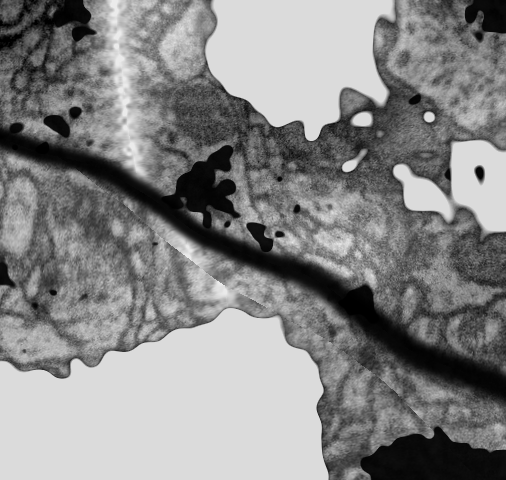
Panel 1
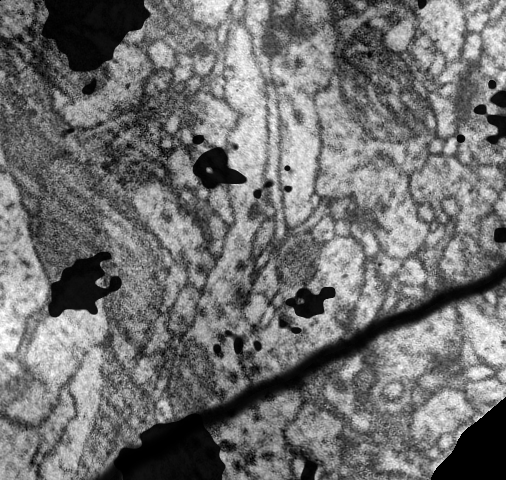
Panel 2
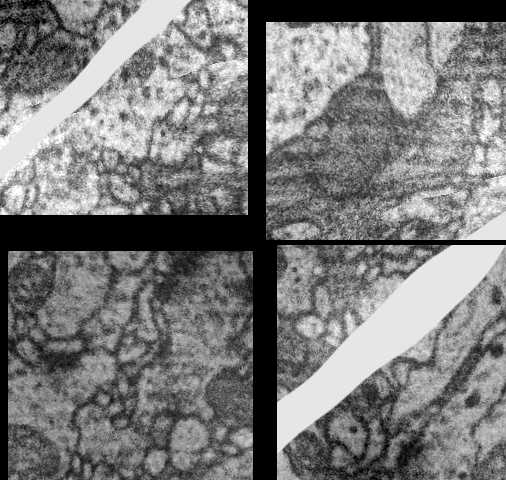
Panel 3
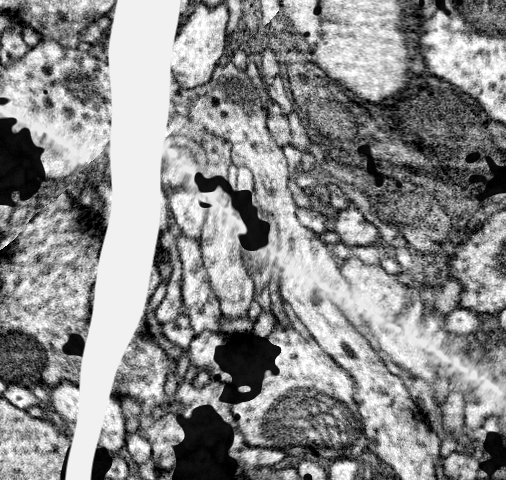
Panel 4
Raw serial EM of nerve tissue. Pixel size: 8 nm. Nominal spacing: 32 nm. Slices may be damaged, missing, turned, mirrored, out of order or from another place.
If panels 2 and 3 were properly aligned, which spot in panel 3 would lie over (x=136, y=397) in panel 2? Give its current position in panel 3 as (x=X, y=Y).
(x=494, y=65)

